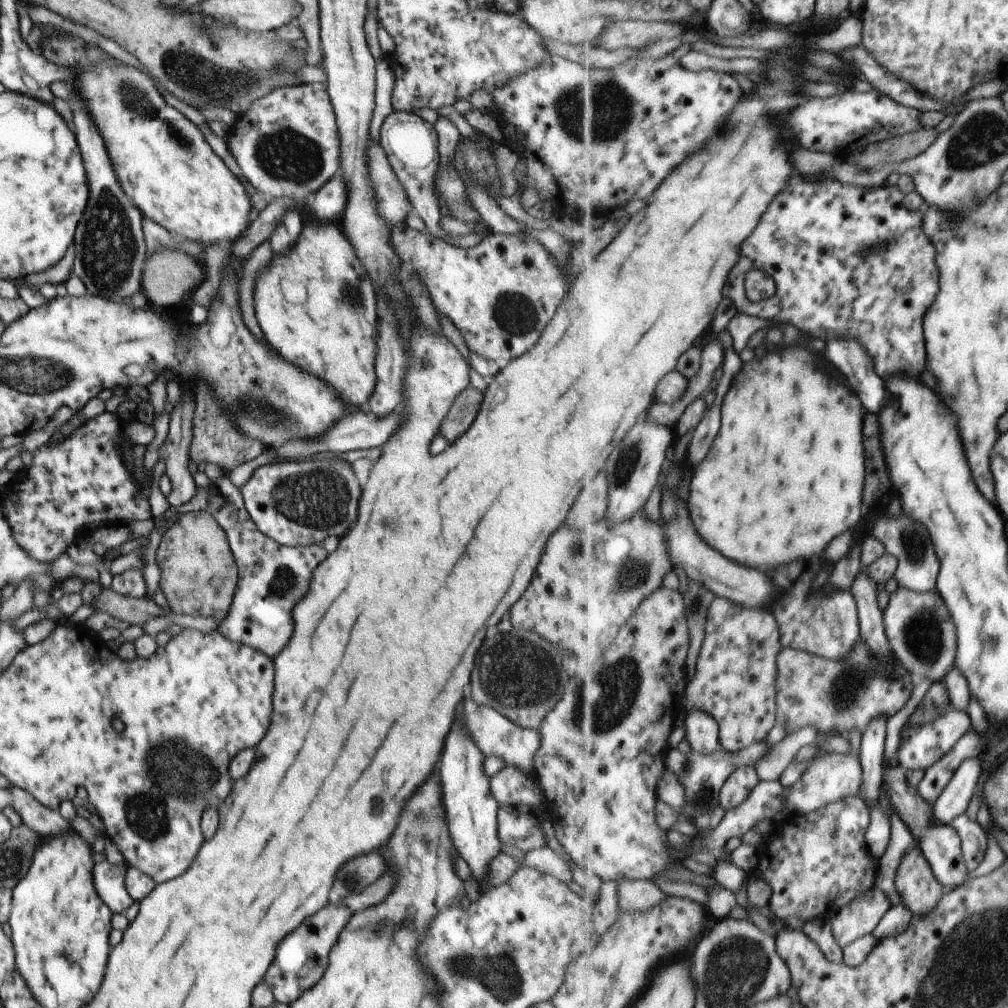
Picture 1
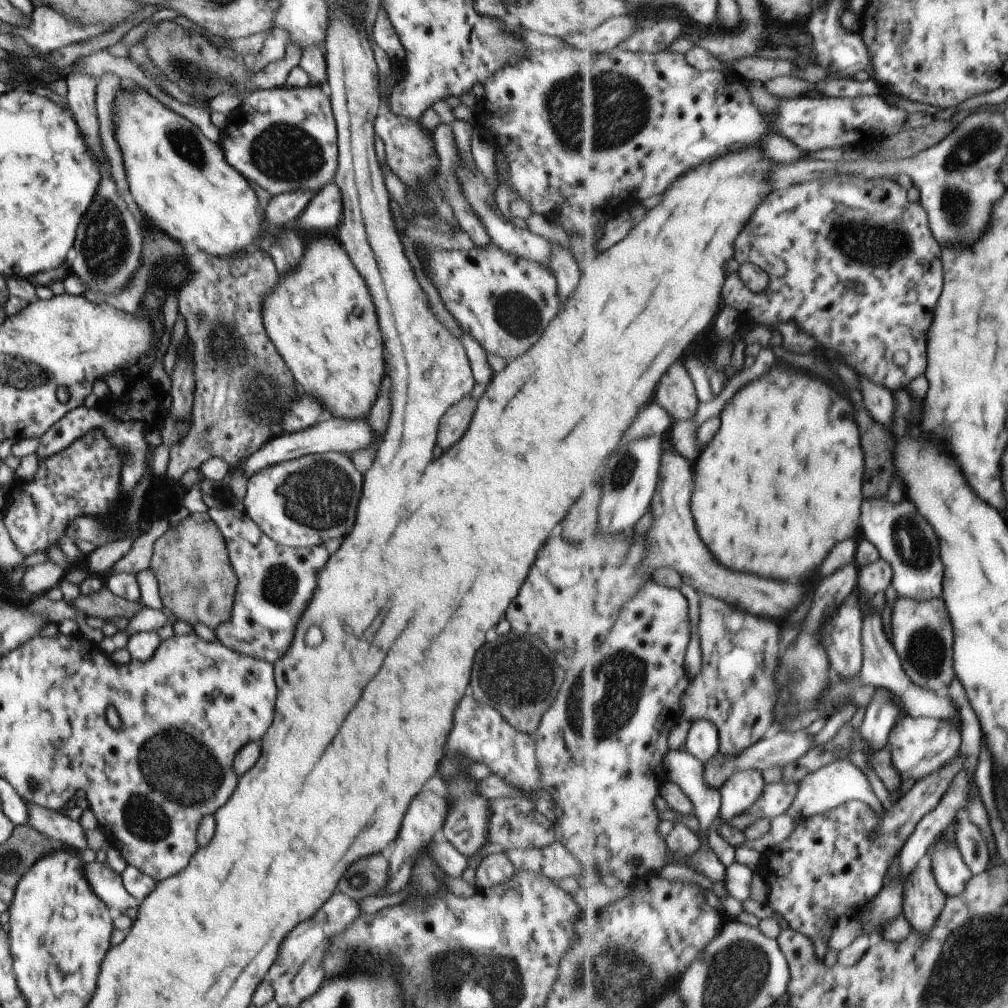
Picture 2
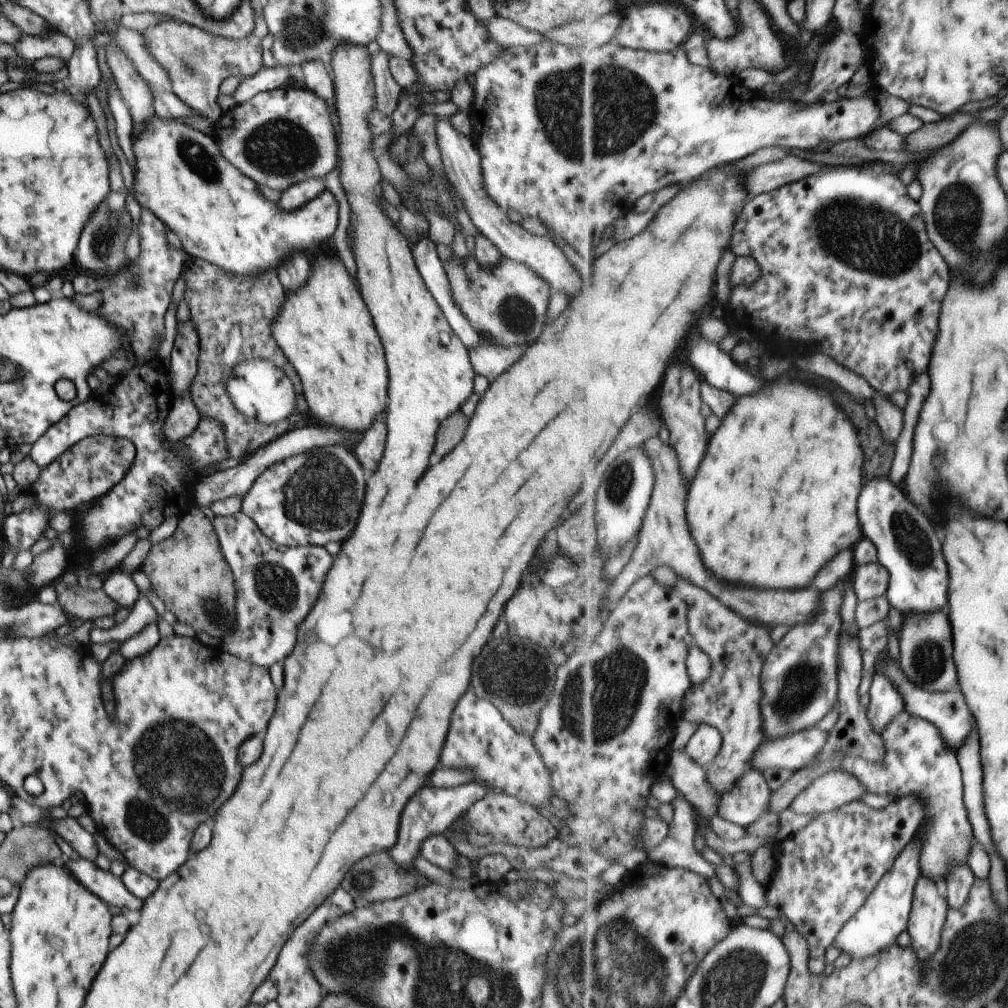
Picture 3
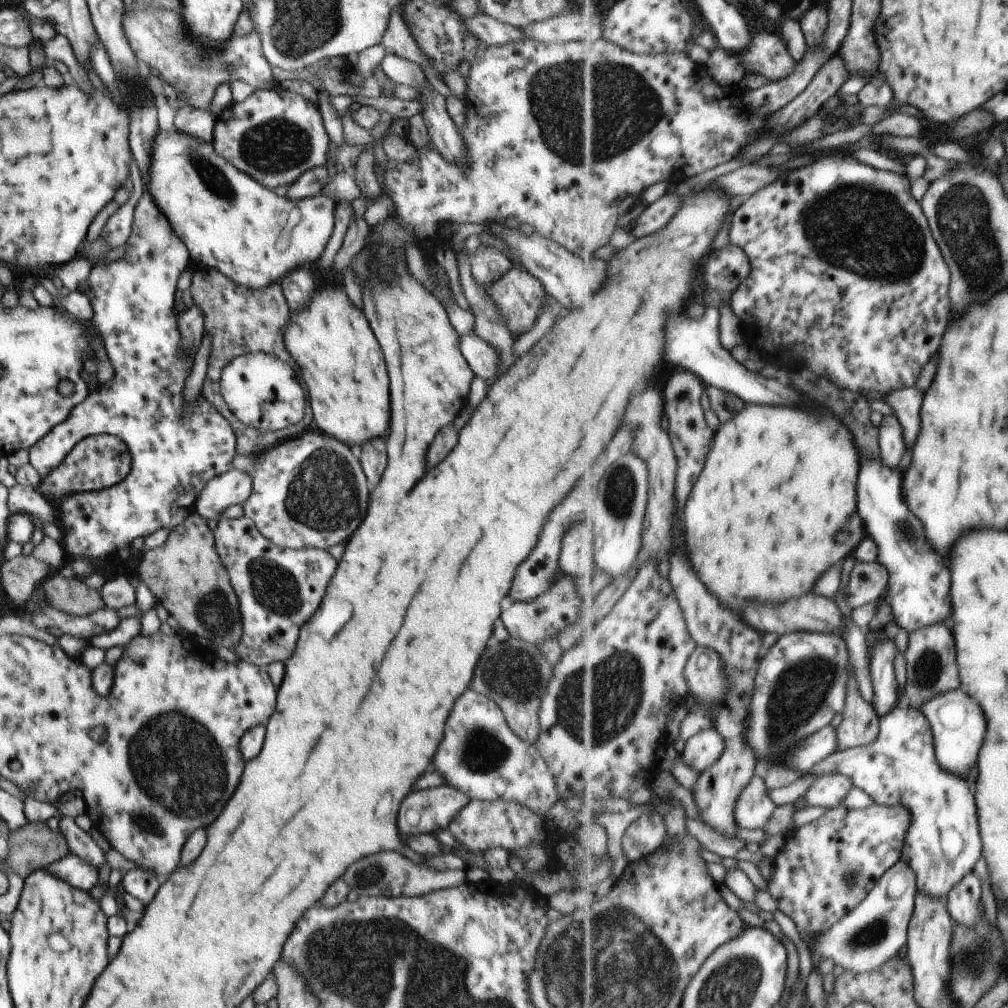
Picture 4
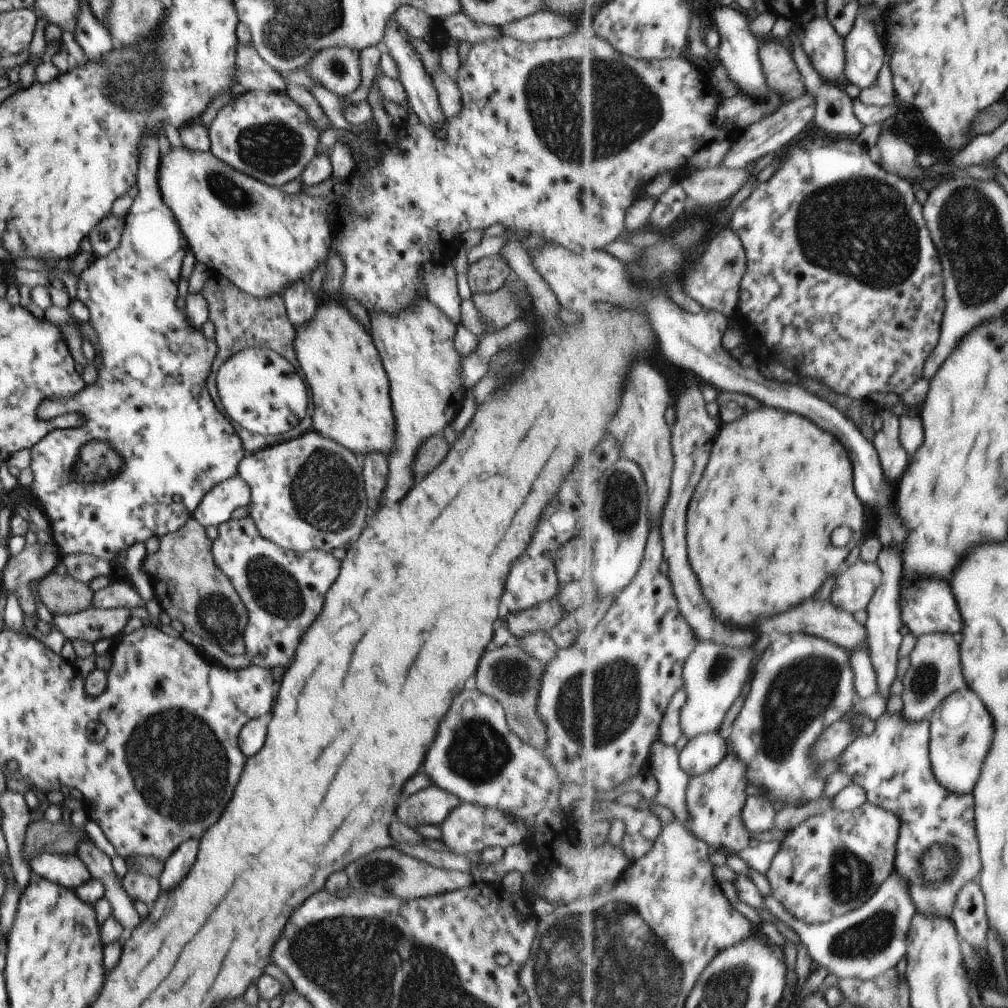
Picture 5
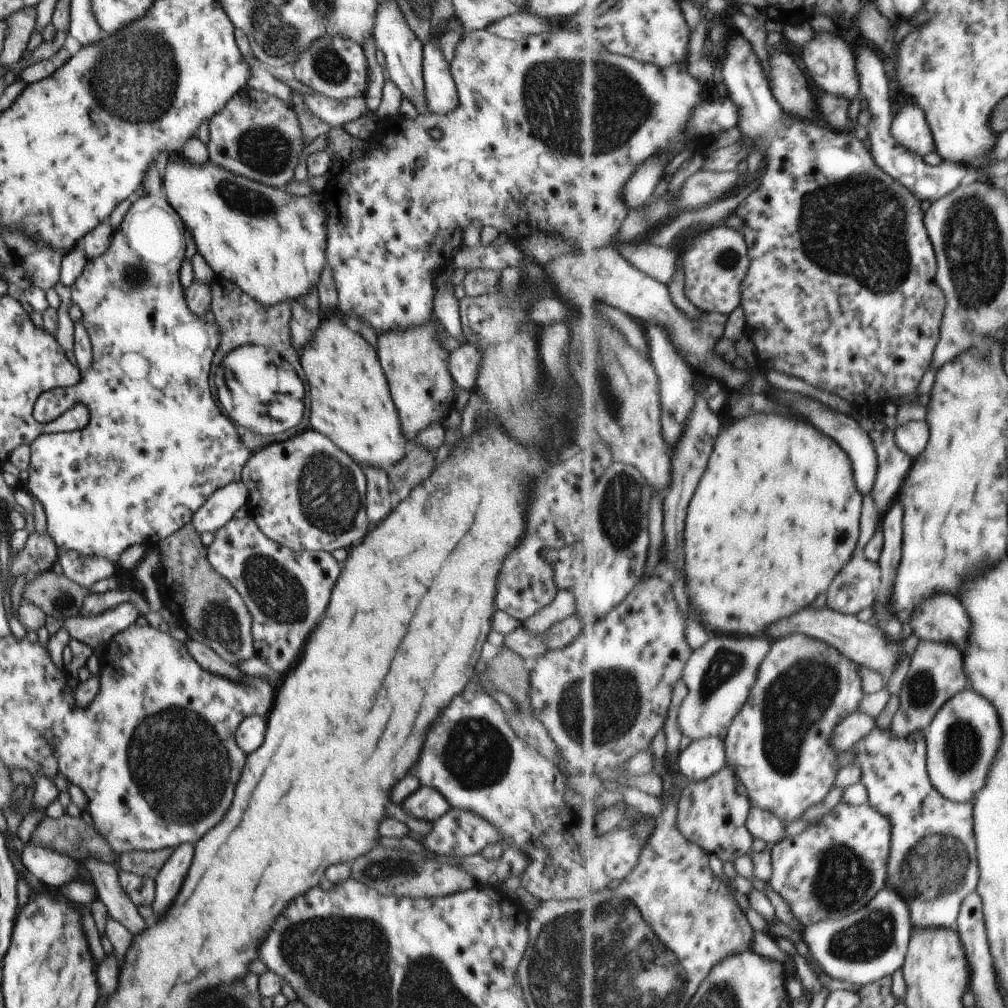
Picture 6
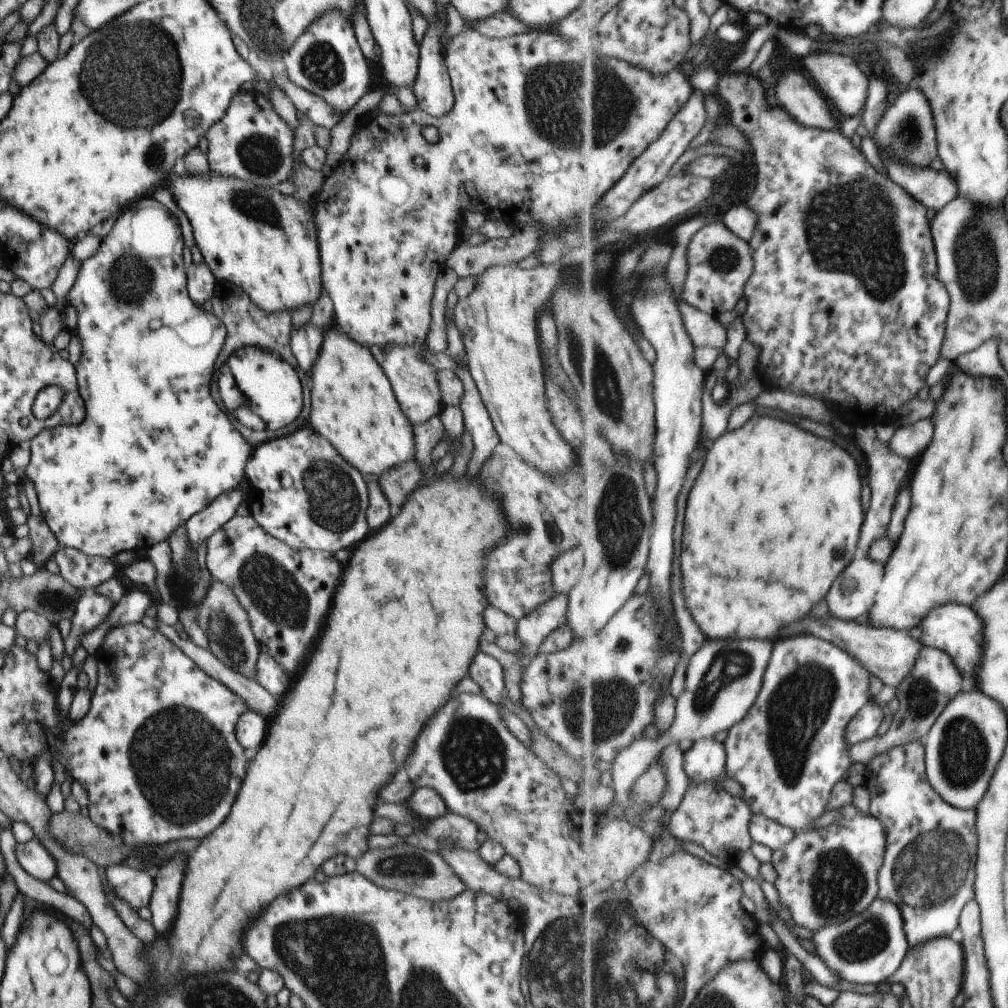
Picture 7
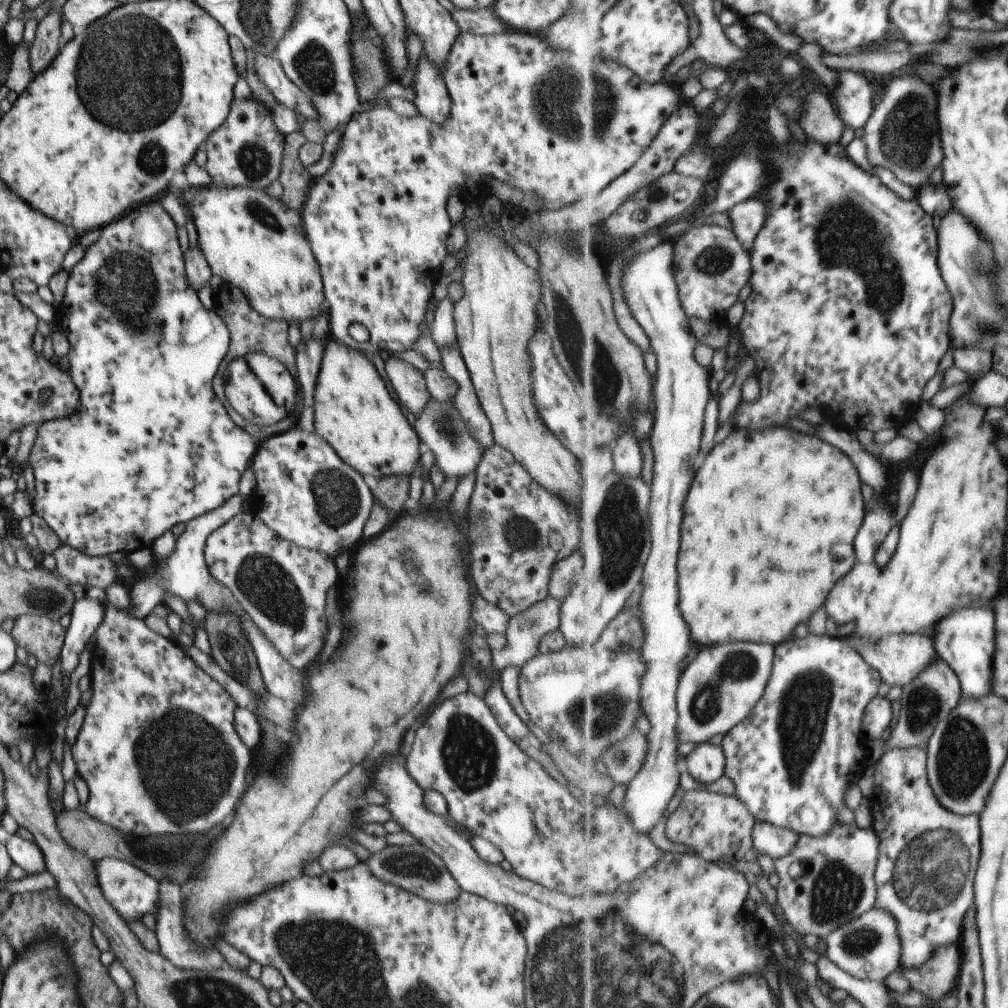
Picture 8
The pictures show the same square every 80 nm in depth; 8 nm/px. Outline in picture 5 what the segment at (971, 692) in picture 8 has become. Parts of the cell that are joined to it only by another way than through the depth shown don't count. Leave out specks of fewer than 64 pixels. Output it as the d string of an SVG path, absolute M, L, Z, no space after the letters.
M927 578L927 580L915 580L909 584L902 579L899 596L902 622L915 637L934 632L950 632L957 638L961 637L959 634L963 628L961 612L951 592L951 586L945 580L935 582Z

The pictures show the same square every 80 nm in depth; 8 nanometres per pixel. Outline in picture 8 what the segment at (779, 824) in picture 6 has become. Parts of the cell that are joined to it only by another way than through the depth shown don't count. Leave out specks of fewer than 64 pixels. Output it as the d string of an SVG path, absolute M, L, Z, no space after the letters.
M767 821L756 822L752 835L755 839L755 849L775 860L788 855L800 837L793 829Z

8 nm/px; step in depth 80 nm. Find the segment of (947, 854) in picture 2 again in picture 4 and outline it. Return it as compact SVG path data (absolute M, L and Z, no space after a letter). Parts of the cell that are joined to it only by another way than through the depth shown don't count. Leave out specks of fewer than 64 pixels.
M973 871L968 872L950 890L949 898L946 899L953 920L967 926L980 923L983 914L981 906L981 879Z

